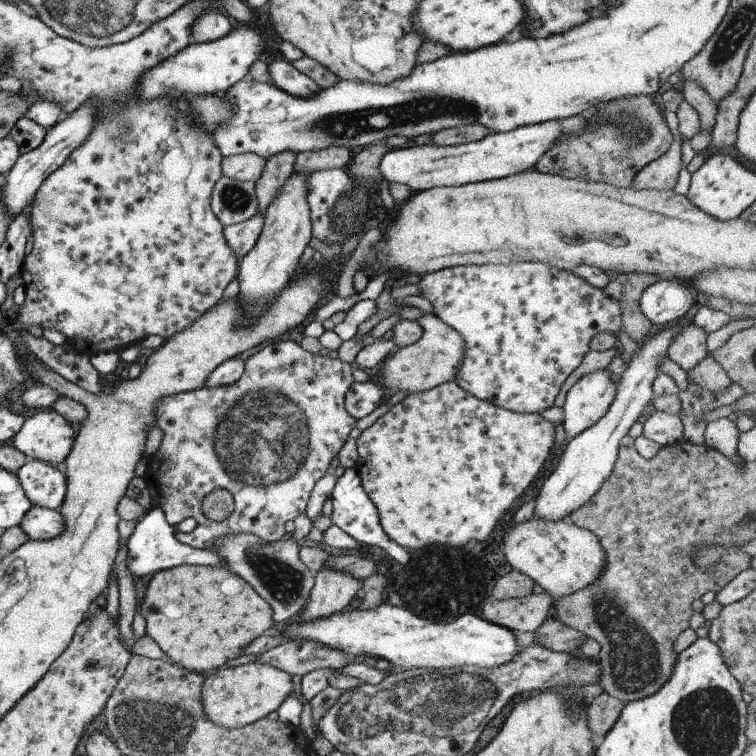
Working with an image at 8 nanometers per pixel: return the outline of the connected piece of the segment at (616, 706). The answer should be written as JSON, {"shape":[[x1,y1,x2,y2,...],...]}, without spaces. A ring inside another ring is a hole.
{"shape":[[602,693,589,700,586,706,588,712,588,726,594,732,594,736,606,736,622,712,624,703,618,698]]}

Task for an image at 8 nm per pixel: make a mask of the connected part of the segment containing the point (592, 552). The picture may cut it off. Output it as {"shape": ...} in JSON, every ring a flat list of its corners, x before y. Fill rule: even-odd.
{"shape":[[532,516,514,528,511,525,505,527,500,550,506,561,513,570,532,578,555,602,596,582,596,578,604,572,606,552,602,544,591,530,576,526,570,517,564,520,538,520]]}

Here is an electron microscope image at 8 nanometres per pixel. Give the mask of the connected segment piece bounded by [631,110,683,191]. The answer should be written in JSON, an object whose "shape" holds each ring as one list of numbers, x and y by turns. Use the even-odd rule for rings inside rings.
{"shape":[[664,110,664,116,668,128,672,132,672,145,670,150,660,156,658,160,650,162,648,166,644,166,632,182,634,190,652,189,659,191,674,190,677,184,680,171,683,167,683,154,682,154,682,136,678,130,678,116,676,112]]}

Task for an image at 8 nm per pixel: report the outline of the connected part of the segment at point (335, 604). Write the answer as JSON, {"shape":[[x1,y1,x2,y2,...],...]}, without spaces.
{"shape":[[332,566,323,567,315,574,310,602,296,618,310,622,316,618,328,618,332,614,344,612,346,606,362,588,363,582,356,580,354,574,348,574,346,570,344,572,334,570]]}

